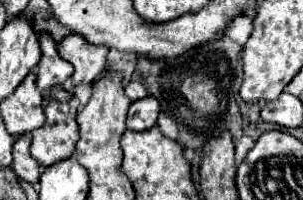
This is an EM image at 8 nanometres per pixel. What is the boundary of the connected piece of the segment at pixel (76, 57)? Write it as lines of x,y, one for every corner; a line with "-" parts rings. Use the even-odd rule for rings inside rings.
71,34
59,44
61,58
71,62
75,68
73,86
93,84
99,76
103,76
107,68
107,52
107,46
95,46
79,34

